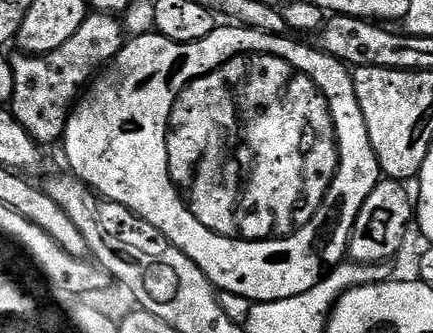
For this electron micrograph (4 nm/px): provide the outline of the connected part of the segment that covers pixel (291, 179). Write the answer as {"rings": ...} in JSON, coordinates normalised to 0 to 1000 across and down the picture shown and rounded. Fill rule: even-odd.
{"rings":[[[503,78],[478,114],[439,132],[395,126],[370,102],[316,108],[309,120],[305,111],[279,147],[277,162],[203,255],[201,273],[162,333],[145,411],[150,480],[159,489],[157,514],[206,556],[226,592],[242,598],[245,589],[247,598],[263,601],[266,610],[282,613],[289,625],[300,625],[312,646],[328,649],[349,682],[365,685],[393,721],[388,730],[397,742],[409,745],[432,775],[441,775],[441,787],[450,787],[450,799],[460,799],[460,811],[469,811],[469,823],[492,850],[494,865],[510,877],[559,889],[577,907],[626,907],[654,895],[681,895],[681,883],[700,883],[709,871],[718,871],[718,859],[734,853],[762,799],[776,799],[799,778],[820,655],[829,643],[838,607],[848,607],[857,571],[866,571],[866,559],[880,550],[885,520],[866,474],[857,414],[848,402],[848,366],[838,354],[838,330],[824,303],[815,231],[799,195],[739,141],[732,141],[734,147],[711,144],[709,135],[693,132],[686,120],[665,120],[665,105],[658,102],[596,96],[589,84],[564,78],[529,81],[538,84]],[[547,156],[552,156],[547,198],[552,204],[566,198],[566,240],[575,240],[570,288],[580,288],[580,294],[552,294],[552,234],[538,240],[538,372],[520,390],[515,492],[501,505],[501,535],[497,535],[497,565],[506,565],[520,583],[520,601],[529,601],[524,637],[533,637],[538,703],[524,721],[510,721],[510,715],[492,715],[492,703],[483,703],[469,679],[460,679],[432,643],[432,631],[413,613],[409,589],[400,583],[400,571],[390,559],[390,426],[400,426],[404,396],[409,396],[409,372],[400,360],[400,288],[409,282],[418,252],[427,240],[436,240],[441,228],[455,228],[455,222],[492,204],[497,192],[529,180],[529,168],[538,168]]]}

